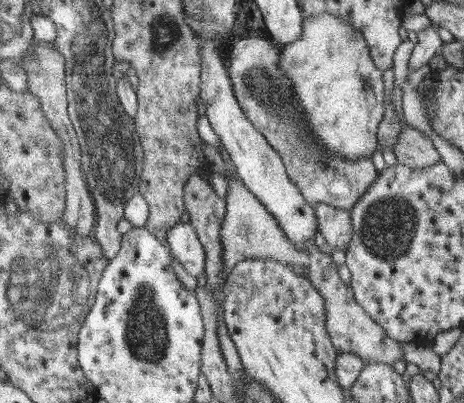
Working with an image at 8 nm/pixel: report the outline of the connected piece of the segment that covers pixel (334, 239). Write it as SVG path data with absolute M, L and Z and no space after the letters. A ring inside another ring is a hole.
M325 203L316 204L315 211L319 231L328 246L347 251L353 234L351 212Z

